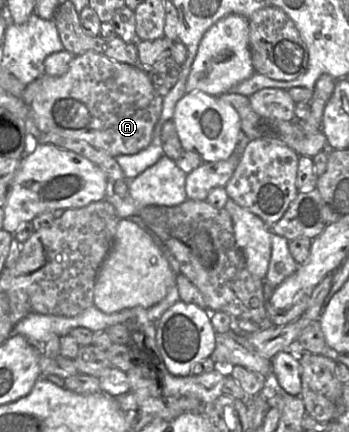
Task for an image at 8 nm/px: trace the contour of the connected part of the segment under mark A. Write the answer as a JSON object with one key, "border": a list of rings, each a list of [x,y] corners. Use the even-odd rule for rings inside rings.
{"border":[[[95,51],[74,56],[63,75],[44,73],[37,77],[26,85],[22,99],[29,107],[39,131],[86,141],[112,157],[136,154],[150,144],[163,101],[142,66],[119,63]]]}

